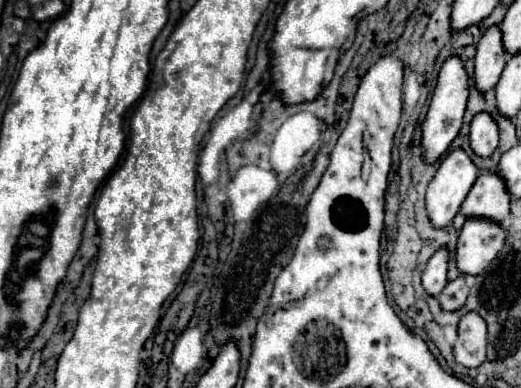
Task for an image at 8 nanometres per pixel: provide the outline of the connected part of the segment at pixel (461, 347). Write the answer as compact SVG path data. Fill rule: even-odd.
M467 313L459 321L459 339L455 343L455 361L463 367L477 369L485 363L487 325L477 313Z

